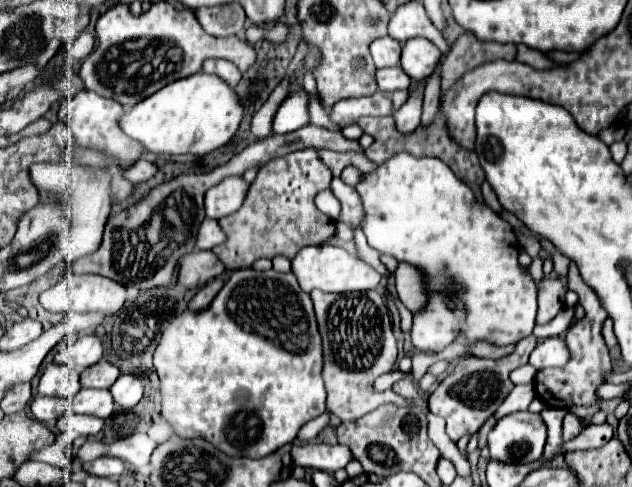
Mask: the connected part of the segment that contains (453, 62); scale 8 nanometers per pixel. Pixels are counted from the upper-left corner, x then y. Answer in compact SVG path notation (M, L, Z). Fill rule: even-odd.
M471 32L461 34L451 52L447 54L443 62L443 80L441 90L447 90L457 78L461 78L467 70L473 70L485 62L503 58L503 60L515 60L517 46L515 44L499 44L499 42L483 42L477 40Z

